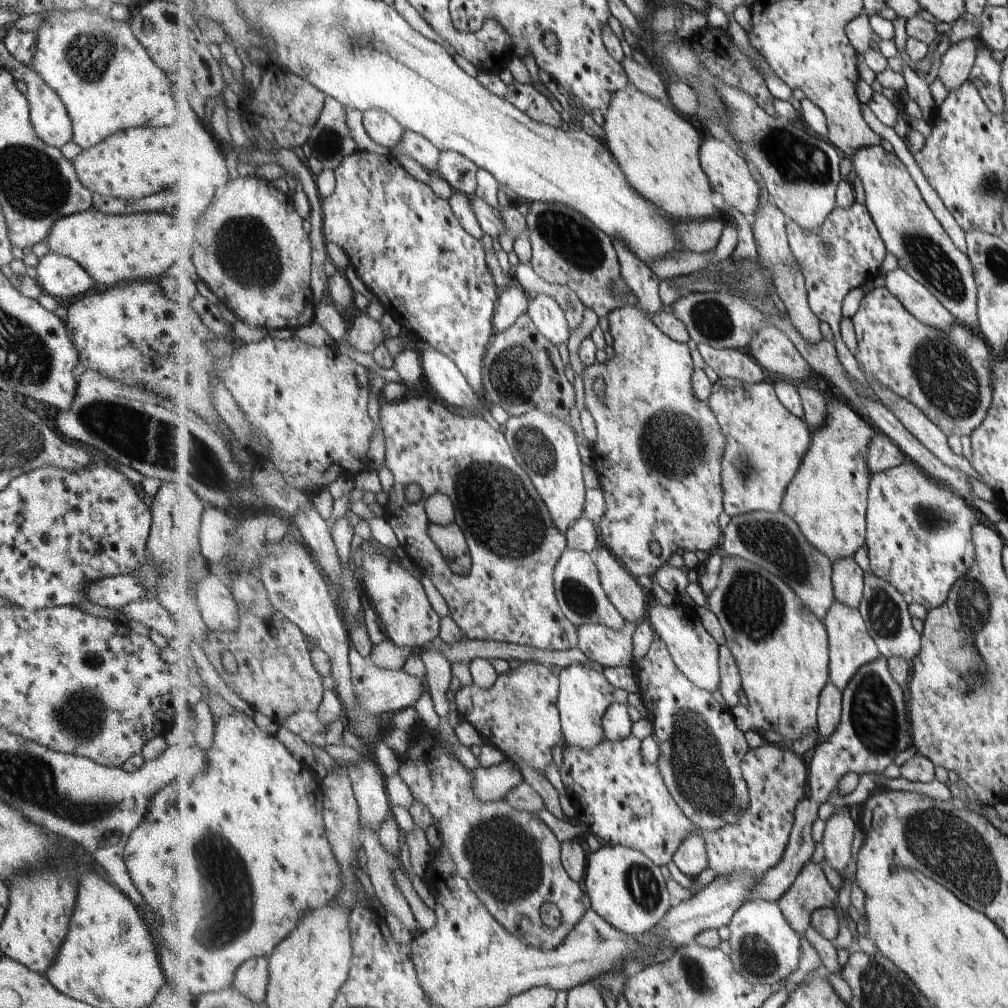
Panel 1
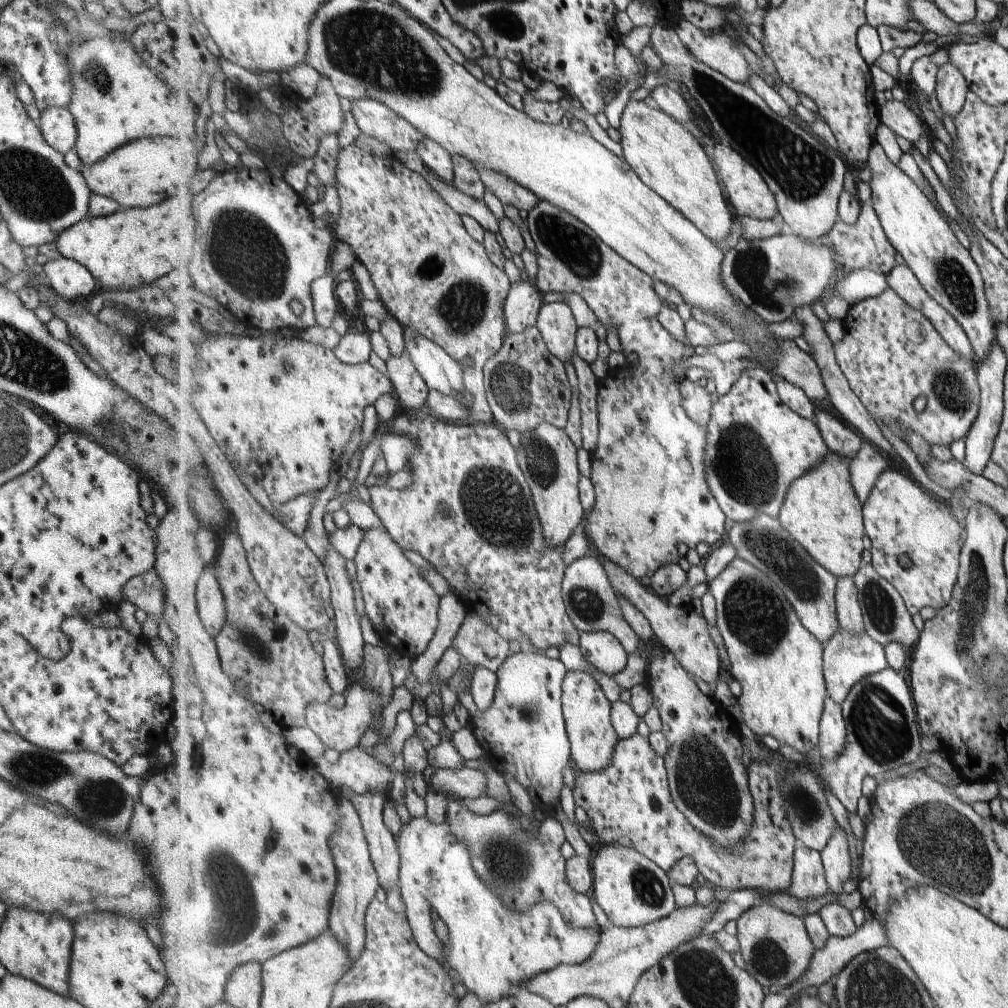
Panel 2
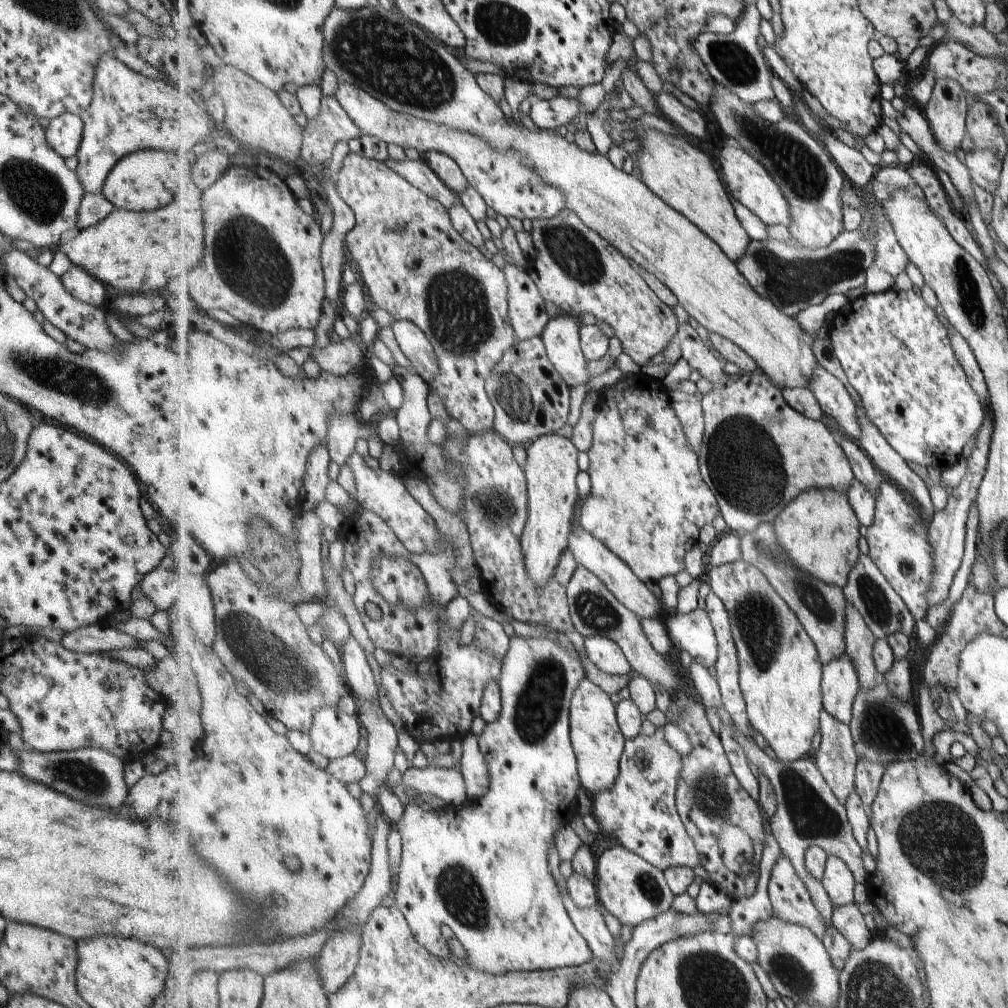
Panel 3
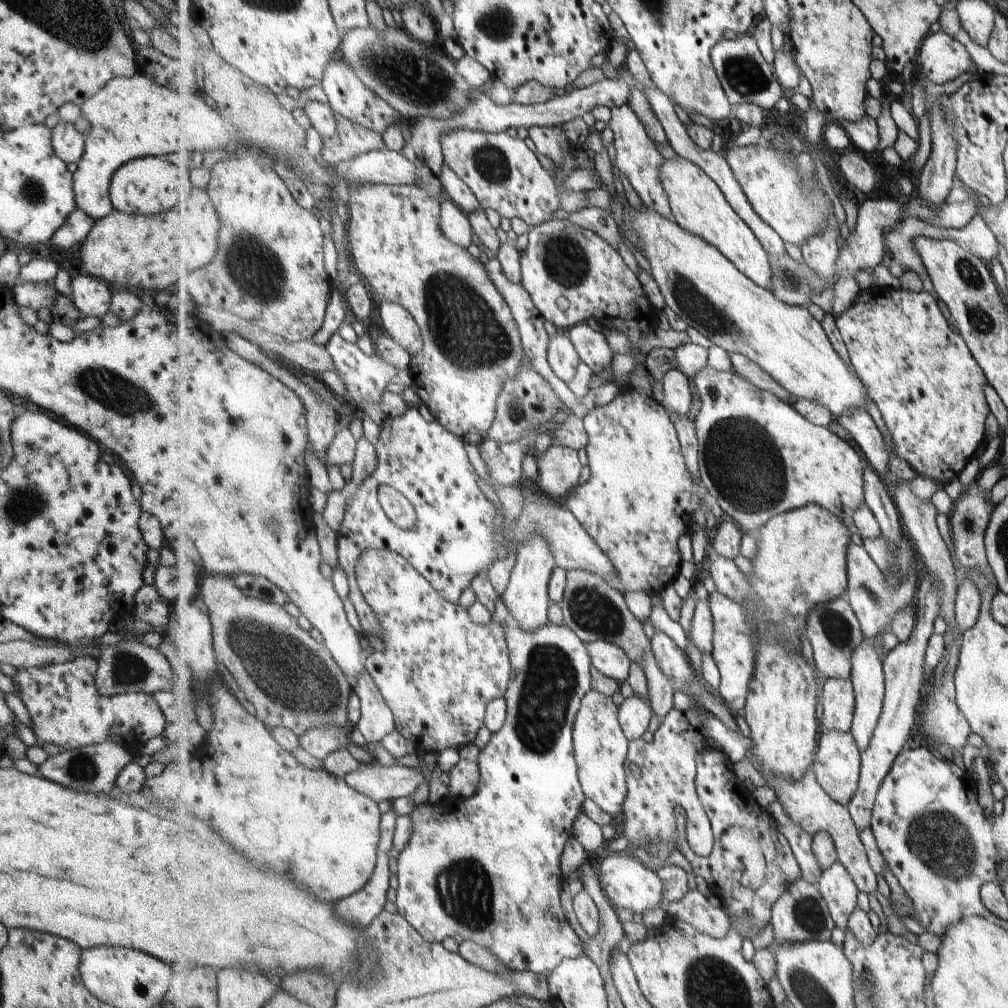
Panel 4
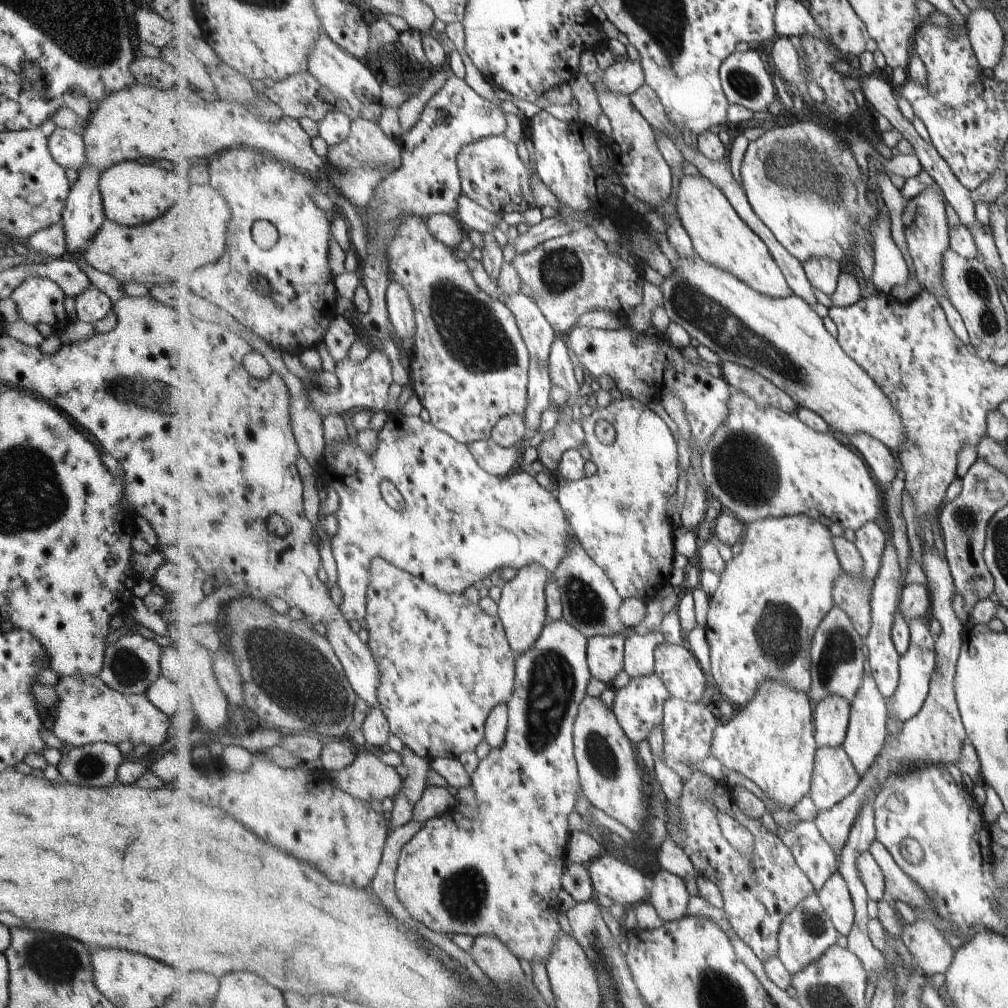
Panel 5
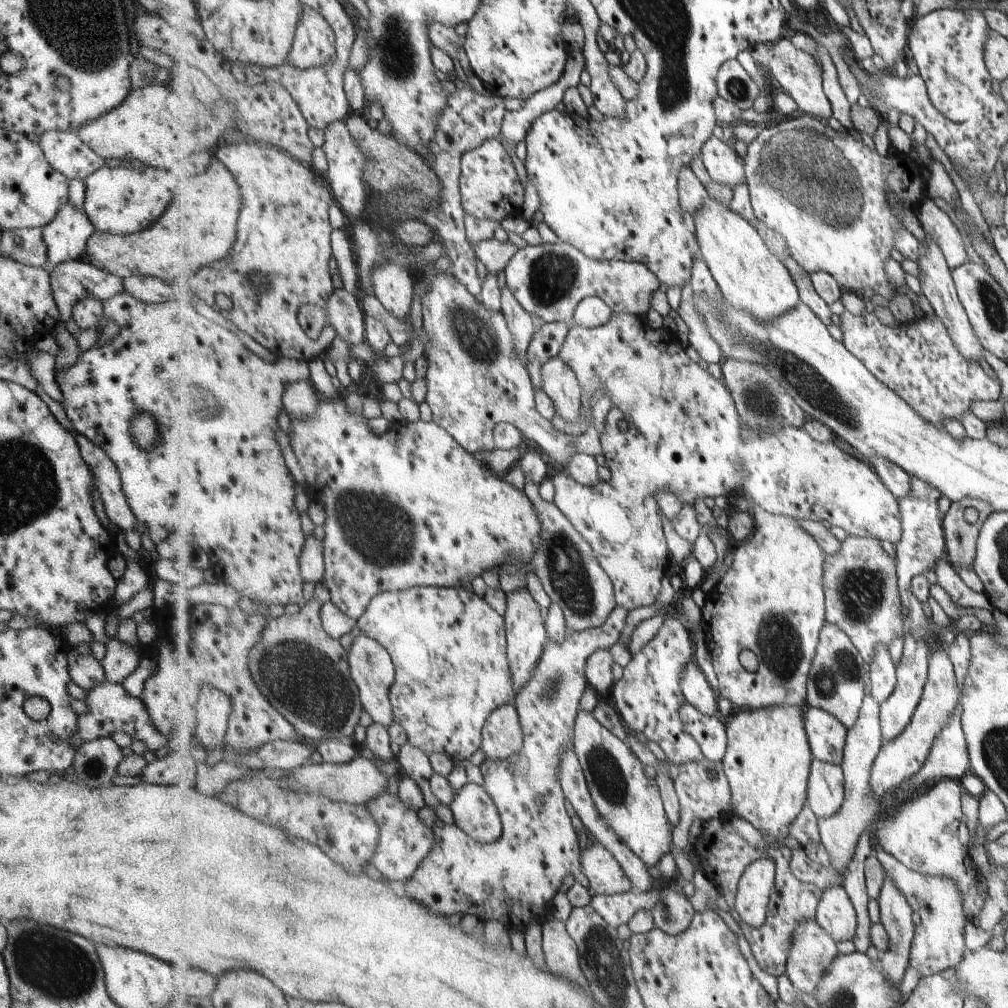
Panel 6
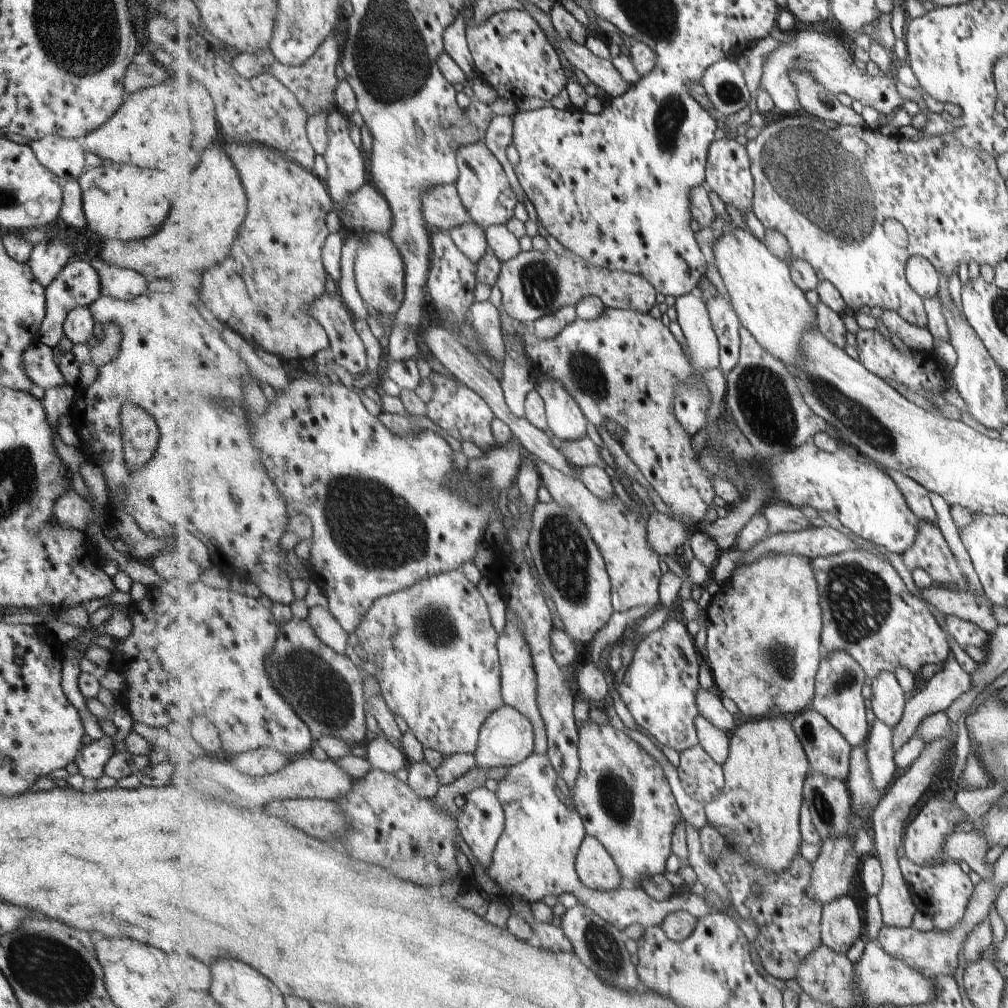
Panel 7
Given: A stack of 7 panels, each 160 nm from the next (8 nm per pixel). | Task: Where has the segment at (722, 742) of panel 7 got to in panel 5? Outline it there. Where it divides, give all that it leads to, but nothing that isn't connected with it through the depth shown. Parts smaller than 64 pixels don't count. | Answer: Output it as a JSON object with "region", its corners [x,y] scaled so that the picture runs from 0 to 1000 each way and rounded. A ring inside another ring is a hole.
{"region":[[[666,691],[659,702],[659,756],[666,760],[676,772],[682,774],[684,765],[682,756],[697,754],[705,749],[709,723],[714,719],[715,713],[706,700],[696,700],[694,697],[683,696]]]}

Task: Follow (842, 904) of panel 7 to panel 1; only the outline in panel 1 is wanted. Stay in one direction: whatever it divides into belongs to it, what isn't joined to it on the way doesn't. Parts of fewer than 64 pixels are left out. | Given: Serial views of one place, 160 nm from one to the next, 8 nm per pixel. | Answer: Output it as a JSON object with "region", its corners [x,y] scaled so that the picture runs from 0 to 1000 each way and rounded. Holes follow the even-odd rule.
{"region":[[[836,804],[830,805],[824,809],[819,814],[819,824],[817,827],[817,833],[815,839],[817,840],[817,847],[820,856],[824,861],[828,862],[832,867],[836,866],[840,857],[844,856],[844,847],[846,847],[846,835],[848,835],[848,819],[852,818],[852,815],[847,815],[844,812],[842,805]]]}

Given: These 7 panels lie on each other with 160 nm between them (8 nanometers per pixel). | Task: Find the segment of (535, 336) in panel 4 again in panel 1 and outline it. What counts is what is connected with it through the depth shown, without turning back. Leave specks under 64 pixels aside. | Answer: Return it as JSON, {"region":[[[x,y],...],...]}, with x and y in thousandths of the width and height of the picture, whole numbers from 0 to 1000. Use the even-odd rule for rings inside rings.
{"region":[[[506,281],[502,287],[498,287],[493,302],[493,310],[490,312],[490,327],[498,330],[507,325],[516,313],[524,312],[526,297],[513,281]]]}

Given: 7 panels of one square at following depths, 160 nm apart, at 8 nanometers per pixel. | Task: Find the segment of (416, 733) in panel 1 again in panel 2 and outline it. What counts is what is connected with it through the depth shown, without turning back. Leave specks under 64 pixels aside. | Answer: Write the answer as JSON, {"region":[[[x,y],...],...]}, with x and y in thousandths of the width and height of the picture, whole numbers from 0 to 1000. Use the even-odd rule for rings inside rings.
{"region":[[[453,789],[441,790],[444,798],[442,815],[446,817],[449,827],[465,840],[473,867],[496,889],[501,898],[509,893],[510,903],[520,906],[537,894],[547,894],[568,920],[590,919],[586,891],[570,883],[564,875],[563,855],[557,847],[557,839],[563,833],[561,822],[551,811],[544,810],[534,821],[534,827],[528,829],[524,823],[514,820],[499,803],[493,803],[484,809],[473,808],[469,804],[463,804],[459,793]]]}

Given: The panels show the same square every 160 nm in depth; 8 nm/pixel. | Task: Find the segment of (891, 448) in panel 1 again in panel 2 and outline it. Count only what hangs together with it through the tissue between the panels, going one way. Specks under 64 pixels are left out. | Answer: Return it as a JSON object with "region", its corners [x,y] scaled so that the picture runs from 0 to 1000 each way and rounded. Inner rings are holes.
{"region":[[[856,435],[855,443],[844,456],[844,468],[850,490],[857,500],[863,493],[870,475],[878,468],[881,462],[882,456],[878,455],[878,452],[874,450],[874,446]]]}

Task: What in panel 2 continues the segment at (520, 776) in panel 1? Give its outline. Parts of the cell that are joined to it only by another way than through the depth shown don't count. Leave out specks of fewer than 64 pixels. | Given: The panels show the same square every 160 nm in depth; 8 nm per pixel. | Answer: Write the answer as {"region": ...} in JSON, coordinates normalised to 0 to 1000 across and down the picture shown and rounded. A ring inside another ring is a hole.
{"region":[[[426,759],[420,769],[434,786],[453,789],[457,793],[484,790],[484,768],[479,763],[463,760],[456,763],[438,763]]]}

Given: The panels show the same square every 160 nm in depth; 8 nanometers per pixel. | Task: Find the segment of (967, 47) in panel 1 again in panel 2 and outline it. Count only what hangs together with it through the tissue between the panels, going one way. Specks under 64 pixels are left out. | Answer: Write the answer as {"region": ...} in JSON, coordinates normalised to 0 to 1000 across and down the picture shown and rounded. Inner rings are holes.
{"region":[[[940,60],[931,69],[929,95],[936,112],[946,119],[958,102],[962,92],[960,77],[956,71]]]}

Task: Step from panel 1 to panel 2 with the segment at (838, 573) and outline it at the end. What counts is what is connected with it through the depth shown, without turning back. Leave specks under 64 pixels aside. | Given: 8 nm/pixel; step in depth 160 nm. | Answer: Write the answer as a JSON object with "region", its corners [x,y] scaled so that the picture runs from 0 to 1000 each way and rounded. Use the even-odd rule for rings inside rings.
{"region":[[[847,572],[832,573],[829,594],[833,621],[845,628],[860,628]]]}

